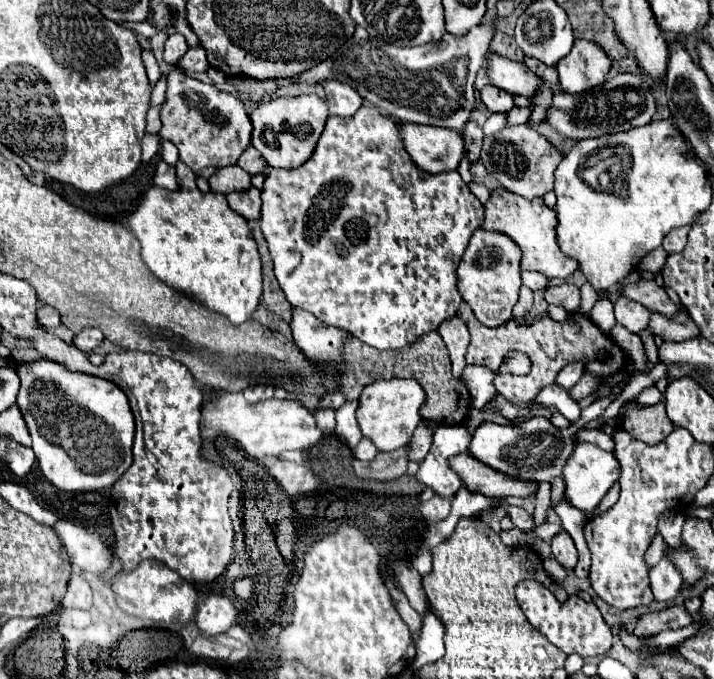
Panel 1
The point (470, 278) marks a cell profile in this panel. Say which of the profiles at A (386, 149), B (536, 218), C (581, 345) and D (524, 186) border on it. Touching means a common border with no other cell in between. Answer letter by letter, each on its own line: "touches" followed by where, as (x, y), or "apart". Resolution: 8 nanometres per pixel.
A: touches (458, 265)
B: touches (510, 240)
C: touches (480, 321)
D: apart

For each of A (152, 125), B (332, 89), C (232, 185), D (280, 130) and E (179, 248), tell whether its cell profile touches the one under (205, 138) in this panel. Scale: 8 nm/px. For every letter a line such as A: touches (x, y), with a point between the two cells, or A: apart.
A: touches (159, 119)
B: apart
C: touches (226, 165)
D: touches (251, 125)
E: touches (188, 166)

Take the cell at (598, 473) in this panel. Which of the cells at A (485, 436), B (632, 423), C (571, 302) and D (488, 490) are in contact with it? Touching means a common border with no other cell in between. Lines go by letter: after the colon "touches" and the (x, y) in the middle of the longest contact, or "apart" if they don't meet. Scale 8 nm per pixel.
A: touches (567, 458)
B: apart
C: apart
D: apart

